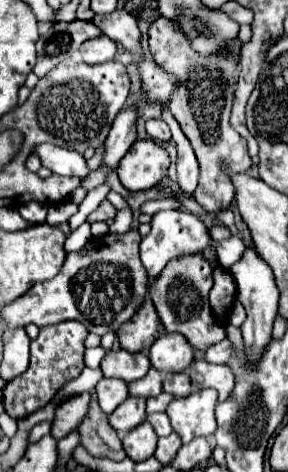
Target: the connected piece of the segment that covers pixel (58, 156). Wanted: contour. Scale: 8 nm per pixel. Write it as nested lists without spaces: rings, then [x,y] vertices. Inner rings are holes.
[[[38,144],[34,148],[34,154],[40,158],[42,166],[52,170],[54,174],[78,176],[78,178],[88,176],[86,160],[82,158],[82,154],[78,154],[74,150],[66,150],[66,148],[54,146],[54,144]]]

